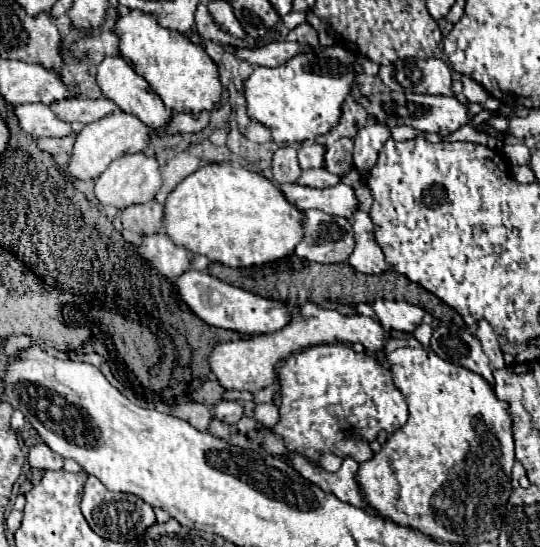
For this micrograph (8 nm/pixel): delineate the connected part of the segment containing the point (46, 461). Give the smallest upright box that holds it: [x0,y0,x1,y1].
[28,444,62,470]

